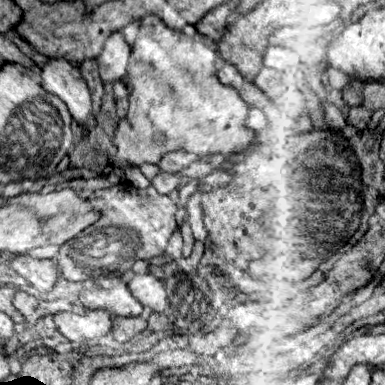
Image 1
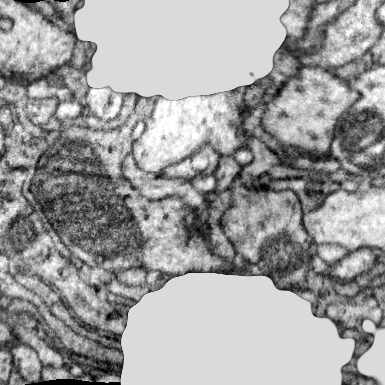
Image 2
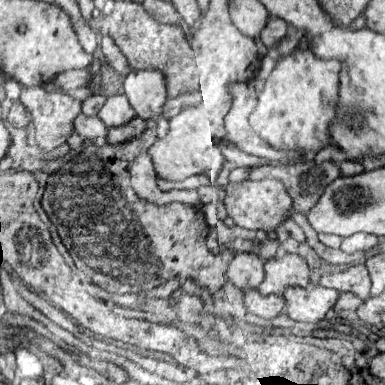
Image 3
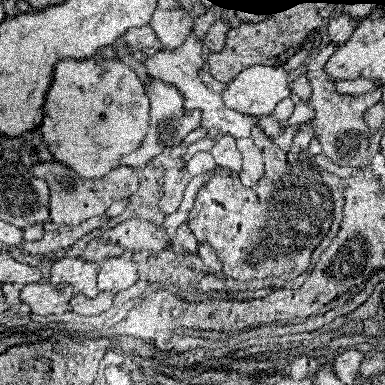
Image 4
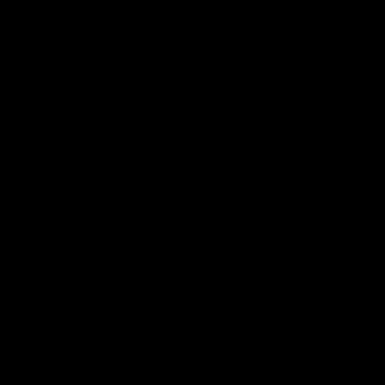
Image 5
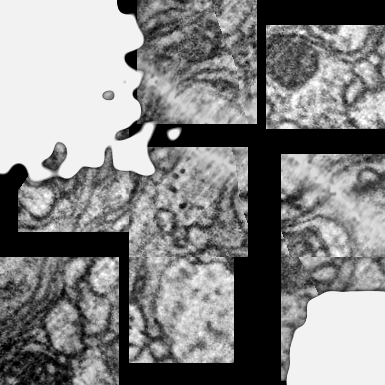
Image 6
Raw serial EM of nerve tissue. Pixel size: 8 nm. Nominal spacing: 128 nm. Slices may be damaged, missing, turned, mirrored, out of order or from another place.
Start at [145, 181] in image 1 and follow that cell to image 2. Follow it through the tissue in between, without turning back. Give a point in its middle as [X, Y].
[264, 158]

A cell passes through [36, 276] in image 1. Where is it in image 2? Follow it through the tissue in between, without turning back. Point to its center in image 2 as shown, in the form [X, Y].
[358, 262]

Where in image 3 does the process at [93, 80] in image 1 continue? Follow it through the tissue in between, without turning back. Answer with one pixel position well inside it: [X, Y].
[276, 31]

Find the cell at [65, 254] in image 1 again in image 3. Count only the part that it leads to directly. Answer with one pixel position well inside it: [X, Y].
[256, 205]

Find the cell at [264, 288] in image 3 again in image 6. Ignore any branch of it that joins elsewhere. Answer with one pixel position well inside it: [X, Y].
[94, 309]

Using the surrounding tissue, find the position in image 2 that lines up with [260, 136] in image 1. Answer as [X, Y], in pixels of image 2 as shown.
[135, 153]

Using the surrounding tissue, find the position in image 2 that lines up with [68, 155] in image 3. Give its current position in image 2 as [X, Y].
[65, 143]

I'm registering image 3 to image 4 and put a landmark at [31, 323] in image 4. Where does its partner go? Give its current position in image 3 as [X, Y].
[323, 322]

